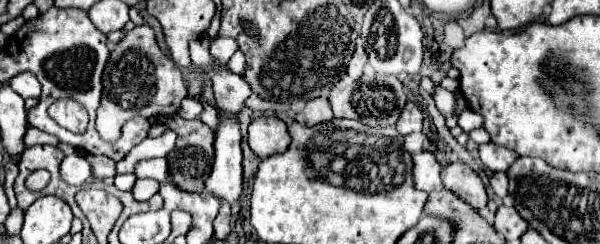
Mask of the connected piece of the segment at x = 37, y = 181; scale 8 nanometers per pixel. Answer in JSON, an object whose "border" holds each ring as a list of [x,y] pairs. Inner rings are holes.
{"border":[[[37,170],[29,176],[29,180],[31,180],[31,184],[29,184],[31,190],[41,190],[49,182],[49,172],[47,170]]]}

